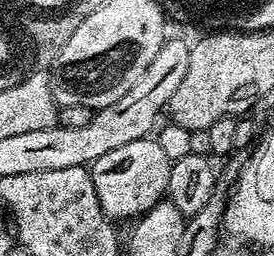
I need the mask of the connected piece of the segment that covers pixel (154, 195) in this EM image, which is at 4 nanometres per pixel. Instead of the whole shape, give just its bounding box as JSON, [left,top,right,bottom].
[89,136,170,220]

